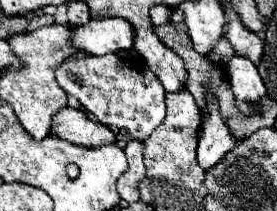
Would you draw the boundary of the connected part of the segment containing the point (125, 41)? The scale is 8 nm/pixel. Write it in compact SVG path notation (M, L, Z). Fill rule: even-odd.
M121 17L91 19L87 25L71 27L71 43L91 55L107 55L133 49L135 31Z

